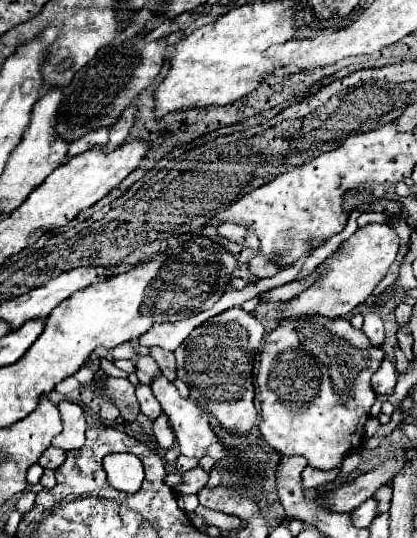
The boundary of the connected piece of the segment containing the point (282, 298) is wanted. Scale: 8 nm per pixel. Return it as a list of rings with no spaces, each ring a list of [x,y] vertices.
[[[311,272],[305,280],[289,282],[289,284],[285,284],[285,286],[273,288],[273,290],[269,290],[269,292],[259,294],[259,298],[261,298],[261,300],[267,300],[267,302],[287,302],[287,300],[291,300],[293,296],[297,296],[301,290],[305,290],[311,282],[315,282],[315,278],[317,278],[317,274]]]

